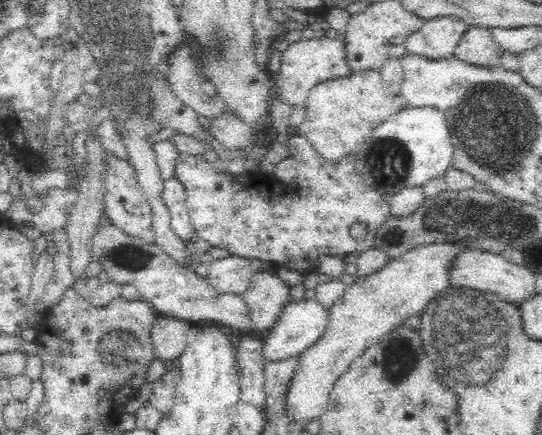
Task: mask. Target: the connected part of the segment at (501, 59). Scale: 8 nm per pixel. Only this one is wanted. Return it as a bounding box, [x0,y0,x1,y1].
[455,26,519,72]

